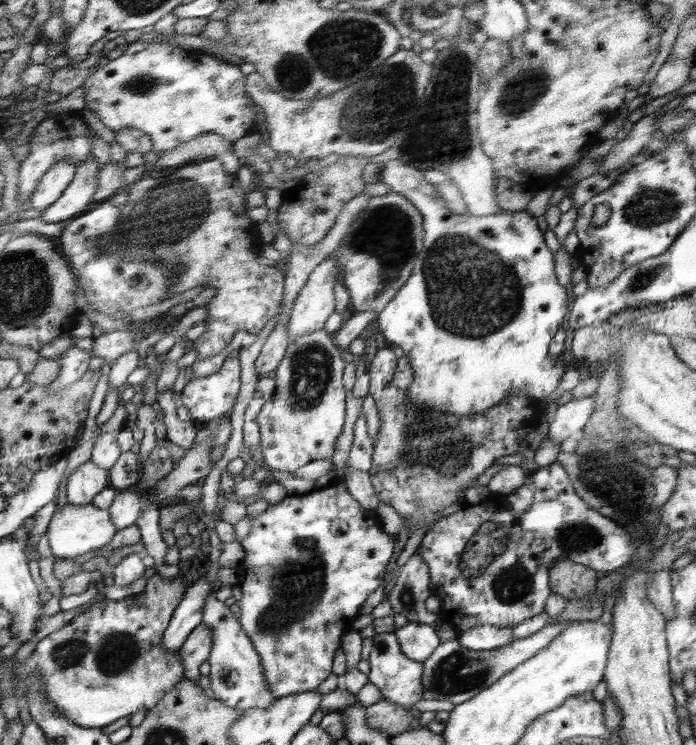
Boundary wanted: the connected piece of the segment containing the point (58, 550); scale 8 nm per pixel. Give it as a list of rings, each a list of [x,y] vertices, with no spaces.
[[[77,504],[64,505],[52,517],[46,536],[51,546],[51,552],[54,557],[59,559],[81,559],[81,557],[89,552],[104,548],[117,533],[117,526],[113,524],[112,516],[109,510],[99,509],[97,505]]]

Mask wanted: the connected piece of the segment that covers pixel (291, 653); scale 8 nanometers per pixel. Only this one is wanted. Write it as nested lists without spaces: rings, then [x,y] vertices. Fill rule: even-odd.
[[[343,473],[328,486],[315,488],[313,491],[303,495],[287,495],[284,500],[278,504],[268,505],[264,513],[256,518],[251,518],[252,528],[250,533],[242,539],[239,543],[244,549],[245,555],[242,562],[236,568],[239,578],[238,585],[242,590],[242,597],[240,598],[240,617],[238,620],[241,627],[245,629],[253,641],[256,652],[260,655],[261,665],[264,669],[265,679],[268,681],[274,696],[280,698],[282,696],[296,695],[299,692],[316,691],[318,686],[332,674],[332,658],[336,654],[336,650],[340,648],[340,640],[342,634],[347,633],[352,629],[354,618],[358,614],[360,604],[380,586],[386,566],[390,562],[390,558],[394,556],[394,539],[395,535],[386,534],[382,532],[378,526],[374,526],[376,522],[370,520],[364,512],[364,508],[360,503],[348,492],[345,482],[342,480],[345,476]]]

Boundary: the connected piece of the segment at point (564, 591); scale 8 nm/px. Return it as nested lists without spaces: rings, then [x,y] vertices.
[[[569,558],[559,560],[549,570],[549,584],[554,594],[567,600],[578,600],[590,594],[597,586],[596,571],[583,564],[576,564]]]

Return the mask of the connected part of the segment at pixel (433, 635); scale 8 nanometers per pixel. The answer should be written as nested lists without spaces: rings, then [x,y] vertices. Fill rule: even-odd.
[[[420,622],[406,623],[401,628],[395,629],[401,651],[410,660],[424,662],[440,644],[436,626]]]

